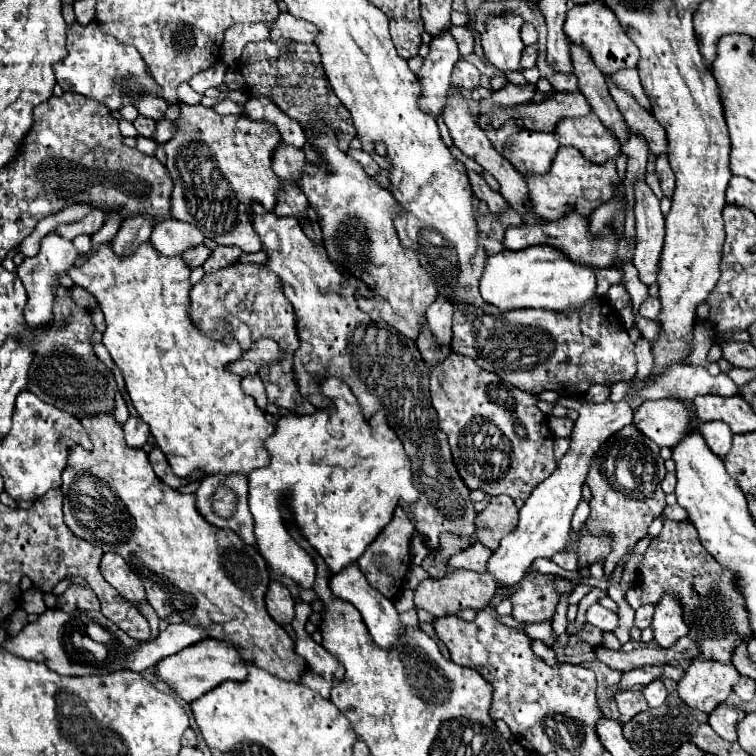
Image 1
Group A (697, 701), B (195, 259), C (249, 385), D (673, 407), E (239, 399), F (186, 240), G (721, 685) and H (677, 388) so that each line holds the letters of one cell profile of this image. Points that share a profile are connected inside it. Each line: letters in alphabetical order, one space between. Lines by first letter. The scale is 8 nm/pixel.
A G
B
C
D
E
F
H

